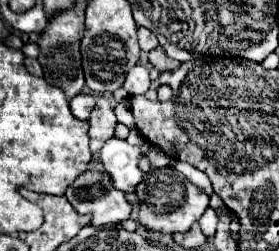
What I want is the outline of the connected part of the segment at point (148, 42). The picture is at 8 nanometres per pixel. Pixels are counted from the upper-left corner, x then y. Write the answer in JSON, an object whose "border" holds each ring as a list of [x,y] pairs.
{"border":[[[137,28],[137,38],[139,38],[141,50],[145,50],[145,52],[151,52],[153,48],[159,46],[157,36],[151,30],[147,30],[147,28]]]}

